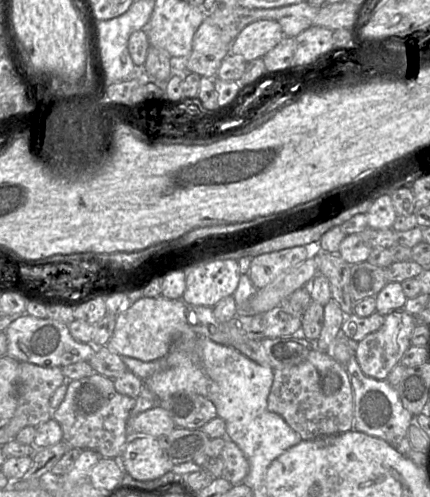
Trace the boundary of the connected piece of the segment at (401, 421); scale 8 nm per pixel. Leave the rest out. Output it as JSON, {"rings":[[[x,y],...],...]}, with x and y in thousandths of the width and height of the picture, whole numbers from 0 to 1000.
{"rings":[[[826,716],[802,734],[814,759],[823,797],[821,863],[853,875],[884,881],[907,893],[928,911],[944,918],[958,905],[949,865],[963,837],[935,815],[923,783],[898,765],[877,765],[851,757]]]}

